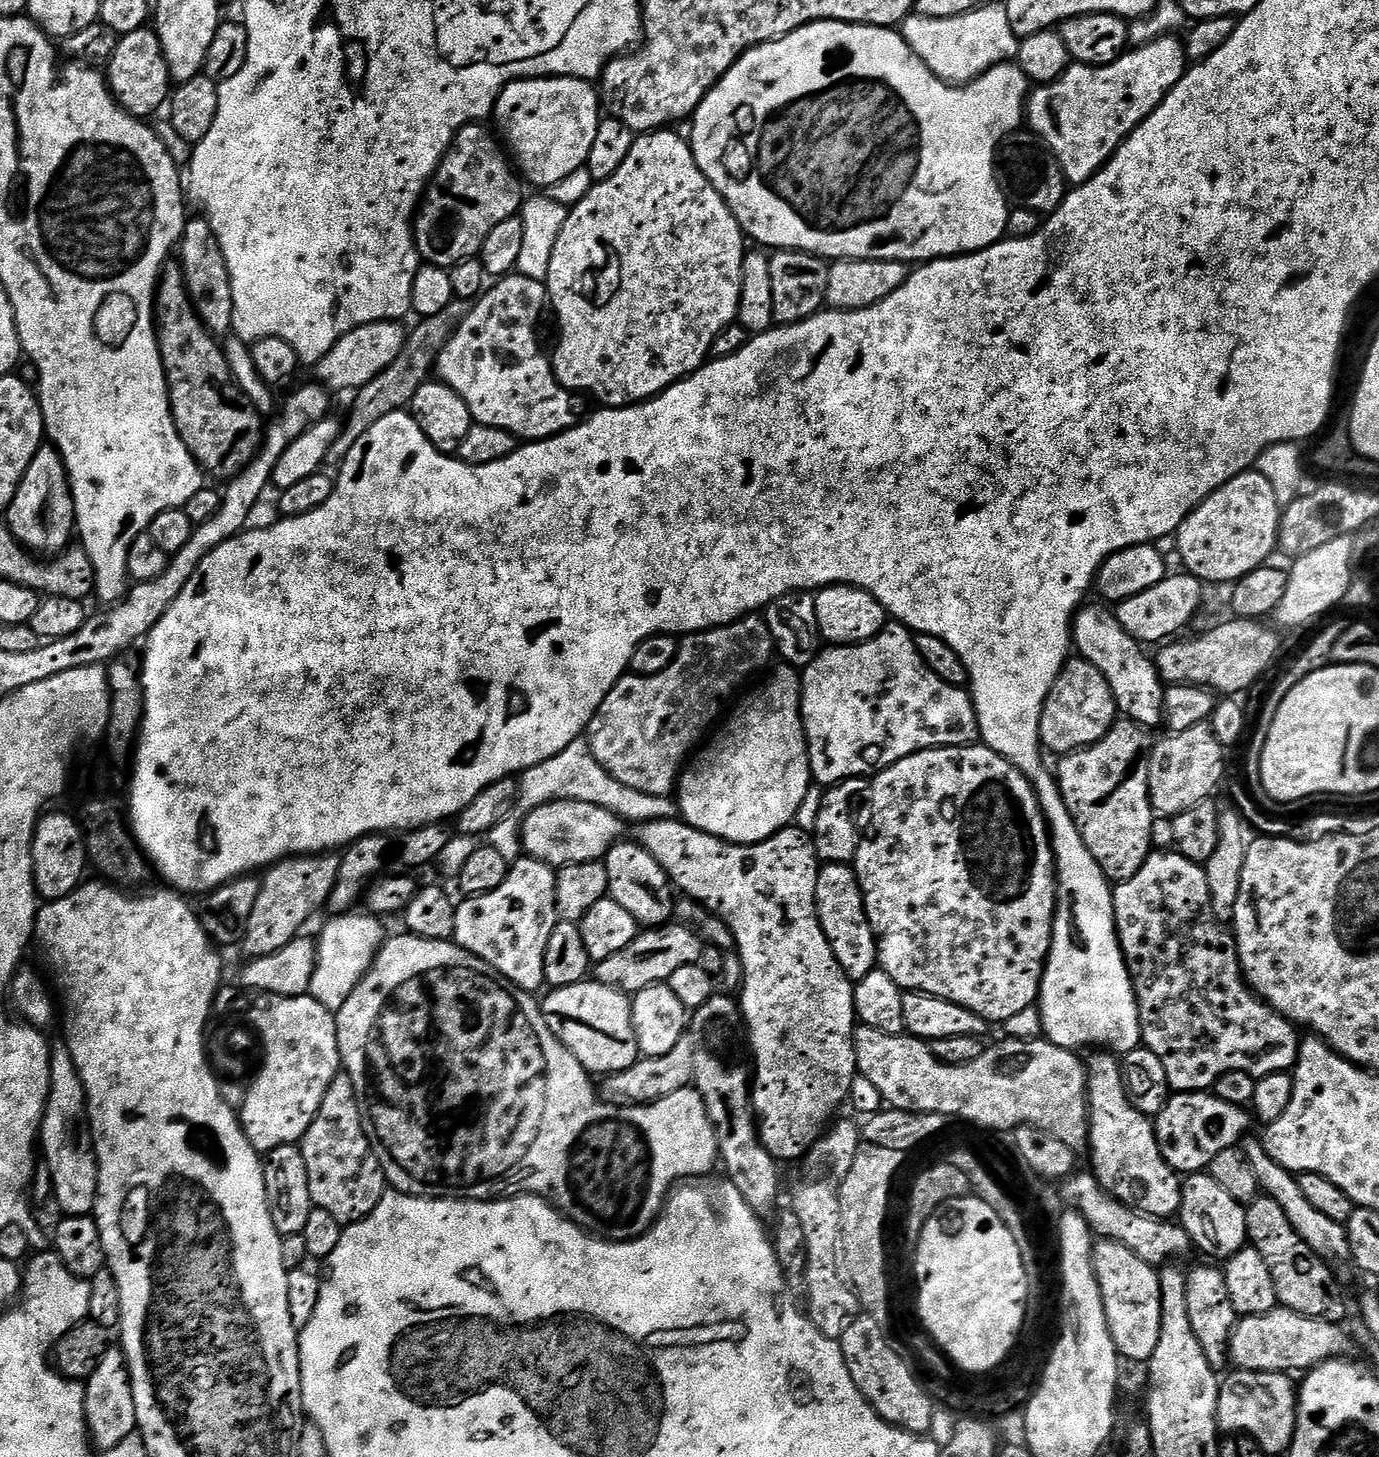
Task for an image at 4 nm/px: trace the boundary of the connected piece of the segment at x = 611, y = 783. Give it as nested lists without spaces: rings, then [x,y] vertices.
[[[581,738],[570,742],[566,750],[554,754],[554,758],[546,758],[546,762],[538,762],[538,766],[527,768],[519,777],[520,797],[516,809],[509,814],[486,837],[487,847],[498,850],[508,865],[513,865],[525,855],[524,850],[524,820],[534,810],[559,800],[574,802],[590,802],[594,806],[602,806],[615,812],[621,818],[629,821],[643,822],[646,820],[675,820],[678,816],[678,804],[672,796],[647,796],[642,790],[630,790],[630,786],[622,786],[618,778],[611,776],[608,771],[594,758],[587,739]]]

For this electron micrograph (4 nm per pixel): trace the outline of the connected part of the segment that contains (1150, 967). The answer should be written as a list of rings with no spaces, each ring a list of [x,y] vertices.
[[[1153,850],[1134,878],[1121,880],[1113,887],[1112,901],[1120,948],[1136,985],[1142,1026],[1140,1038],[1143,1047],[1158,1054],[1173,1093],[1215,1089],[1216,1080],[1234,1070],[1259,1078],[1275,1072],[1291,1073],[1295,1069],[1302,1043],[1301,1037],[1296,1037],[1297,1025],[1279,1016],[1249,988],[1240,969],[1235,935],[1214,914],[1204,865],[1195,864],[1175,850]]]

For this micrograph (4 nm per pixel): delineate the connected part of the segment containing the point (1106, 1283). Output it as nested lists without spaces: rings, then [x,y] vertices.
[[[1100,1240],[1092,1250],[1092,1265],[1096,1281],[1102,1294],[1102,1306],[1106,1310],[1106,1322],[1110,1330],[1110,1338],[1114,1338],[1114,1346],[1125,1361],[1133,1360],[1140,1366],[1147,1365],[1148,1360],[1158,1347],[1158,1337],[1162,1335],[1162,1290],[1160,1274],[1153,1265],[1142,1262],[1138,1254],[1126,1250],[1113,1240]]]

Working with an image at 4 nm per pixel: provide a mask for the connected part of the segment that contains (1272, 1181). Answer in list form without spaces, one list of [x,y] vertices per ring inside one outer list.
[[[1245,1139],[1242,1147],[1250,1162],[1250,1167],[1254,1169],[1254,1175],[1258,1178],[1261,1193],[1274,1198],[1274,1202],[1278,1202],[1278,1206],[1282,1206],[1286,1218],[1290,1218],[1290,1226],[1294,1226],[1294,1230],[1298,1230],[1298,1234],[1304,1239],[1306,1246],[1310,1246],[1310,1250],[1314,1250],[1314,1254],[1318,1254],[1333,1266],[1344,1263],[1347,1265],[1352,1259],[1347,1227],[1334,1222],[1334,1218],[1326,1218],[1326,1214],[1314,1210],[1314,1206],[1310,1206],[1310,1201],[1302,1194],[1299,1179],[1282,1166],[1278,1166],[1278,1162],[1274,1162],[1274,1158],[1270,1158],[1270,1154],[1266,1154],[1263,1143],[1259,1139],[1252,1139]]]

